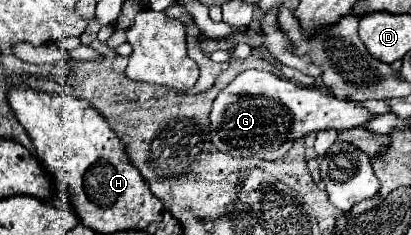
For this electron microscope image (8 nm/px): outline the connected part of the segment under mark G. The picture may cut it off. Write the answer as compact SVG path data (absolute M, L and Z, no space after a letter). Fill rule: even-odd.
M266 71L240 73L218 97L210 113L210 135L218 151L234 157L278 159L296 139L324 129L354 129L366 125L372 113L358 103L336 99L332 93L302 87ZM218 135L218 139L214 139Z

